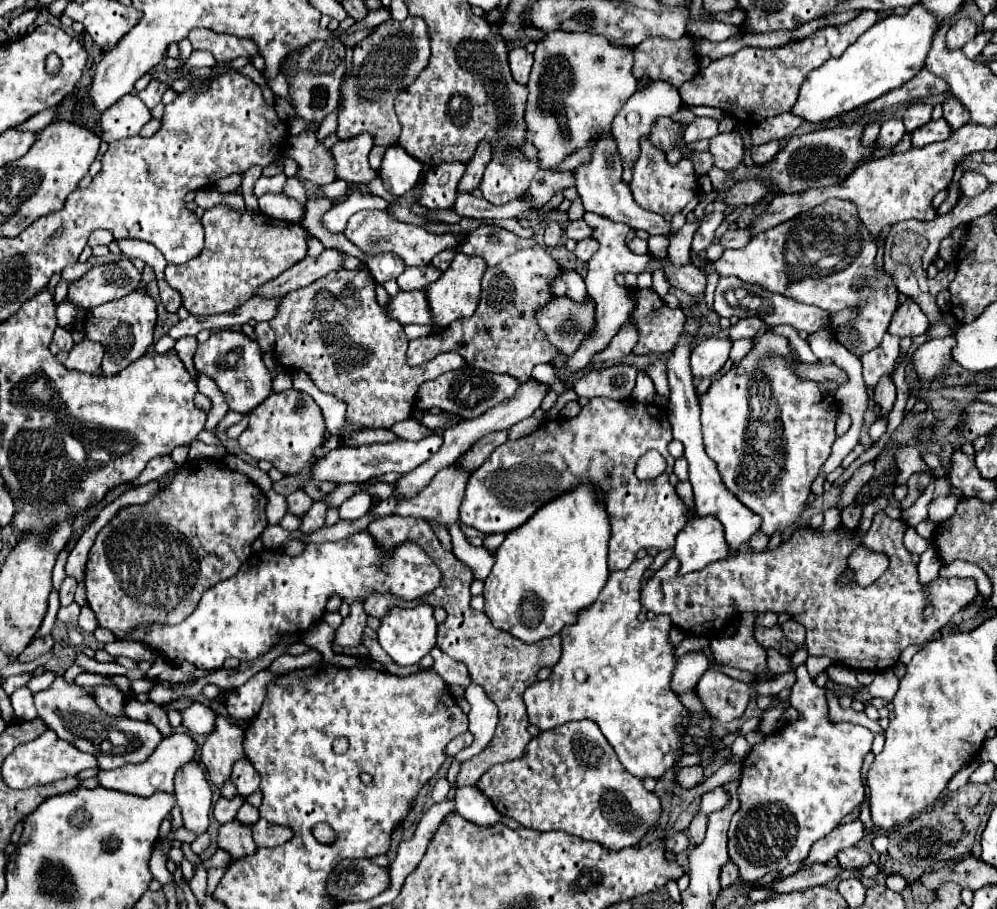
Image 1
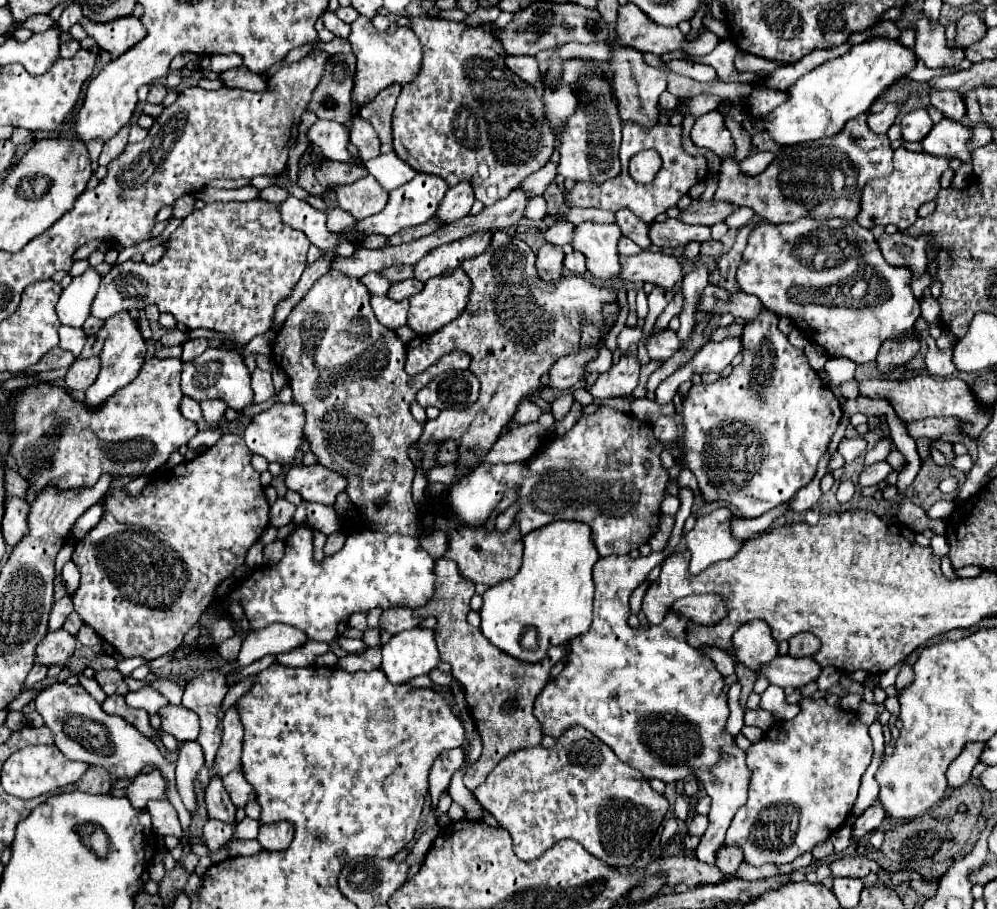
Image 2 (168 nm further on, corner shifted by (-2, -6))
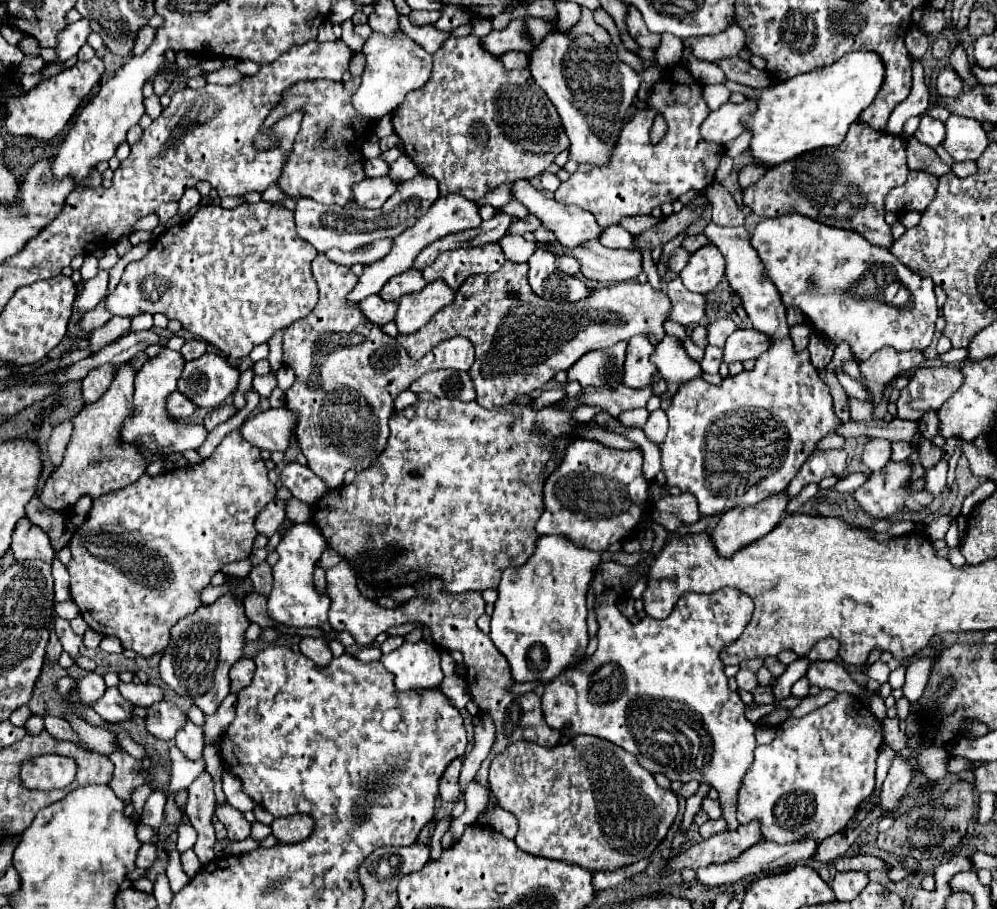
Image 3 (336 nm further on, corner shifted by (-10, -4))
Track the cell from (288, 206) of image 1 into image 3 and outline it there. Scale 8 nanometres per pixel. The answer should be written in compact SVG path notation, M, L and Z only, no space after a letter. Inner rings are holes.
M418 174L406 182L398 184L398 190L386 200L386 204L378 210L368 208L356 208L356 206L326 206L308 198L302 198L296 202L294 218L298 236L306 242L310 242L318 252L326 252L330 248L352 252L364 244L370 244L378 238L394 238L402 230L414 226L414 222L426 214L426 210L432 206L432 202L438 198L438 184L434 178Z

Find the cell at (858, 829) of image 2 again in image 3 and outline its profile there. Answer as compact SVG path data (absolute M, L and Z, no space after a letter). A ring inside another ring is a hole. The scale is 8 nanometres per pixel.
M896 756L882 784L880 806L884 806L884 814L894 812L898 808L900 798L906 794L906 788L910 782L912 782L912 764L906 758Z

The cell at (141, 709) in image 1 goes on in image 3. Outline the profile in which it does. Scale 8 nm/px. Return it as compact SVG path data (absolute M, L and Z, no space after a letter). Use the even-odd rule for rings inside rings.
M106 688L104 696L92 704L98 716L102 716L106 722L122 722L132 718L132 704L124 700L118 692L118 688Z

